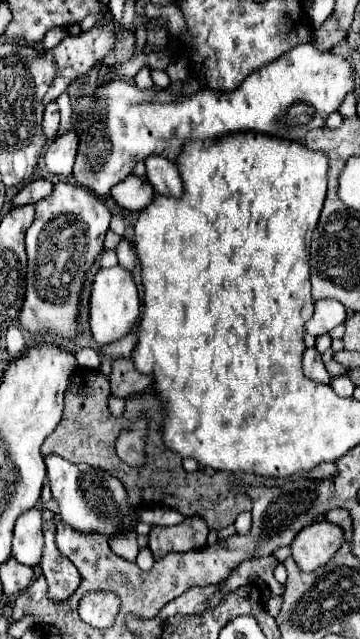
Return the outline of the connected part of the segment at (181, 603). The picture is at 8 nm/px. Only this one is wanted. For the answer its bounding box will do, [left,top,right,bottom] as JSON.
[158,586,222,620]

